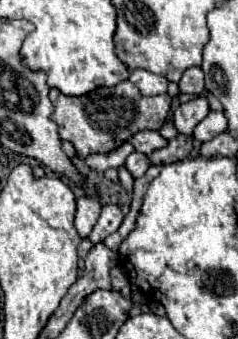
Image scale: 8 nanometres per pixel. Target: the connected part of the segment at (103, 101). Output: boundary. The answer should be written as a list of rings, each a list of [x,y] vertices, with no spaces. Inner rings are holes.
[[[123,81],[115,87],[101,87],[83,97],[67,97],[57,89],[51,89],[49,97],[55,105],[55,113],[51,119],[59,125],[61,139],[71,141],[77,157],[81,159],[91,153],[109,153],[121,147],[141,129],[159,129],[165,123],[171,107],[171,97],[167,93],[143,97],[131,81]]]

